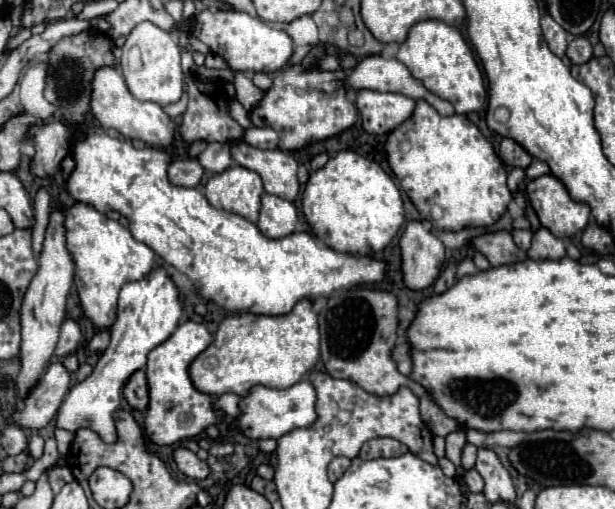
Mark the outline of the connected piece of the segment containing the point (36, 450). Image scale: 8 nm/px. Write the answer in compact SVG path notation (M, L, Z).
M32 434L30 436L30 444L28 444L28 452L34 460L38 460L42 456L42 450L44 450L44 438L38 436L38 434Z

